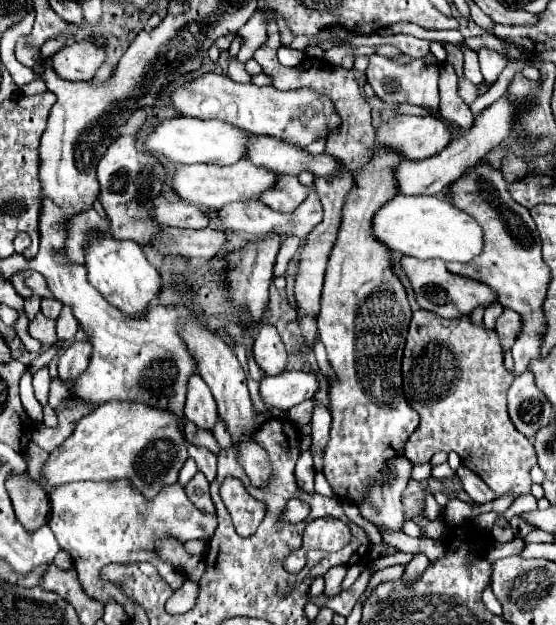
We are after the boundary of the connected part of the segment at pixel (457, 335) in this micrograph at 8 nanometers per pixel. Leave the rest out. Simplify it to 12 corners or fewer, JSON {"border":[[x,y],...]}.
{"border":[[415,311],[403,455],[457,451],[497,497],[531,493],[495,331]]}

